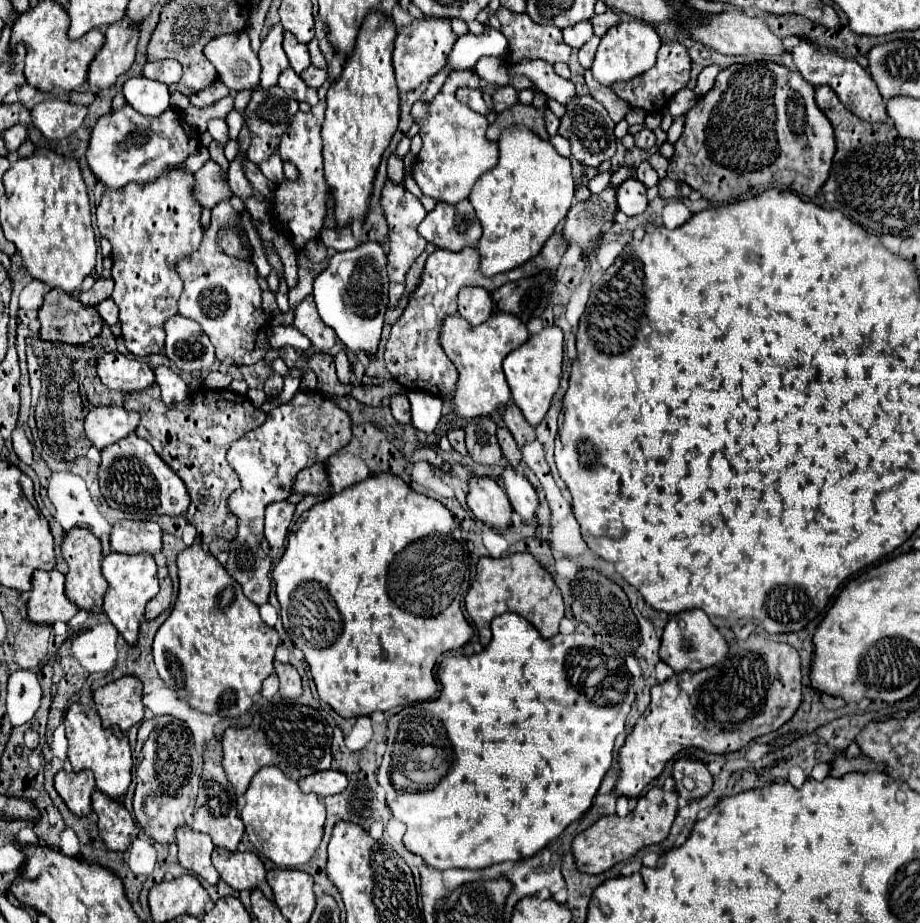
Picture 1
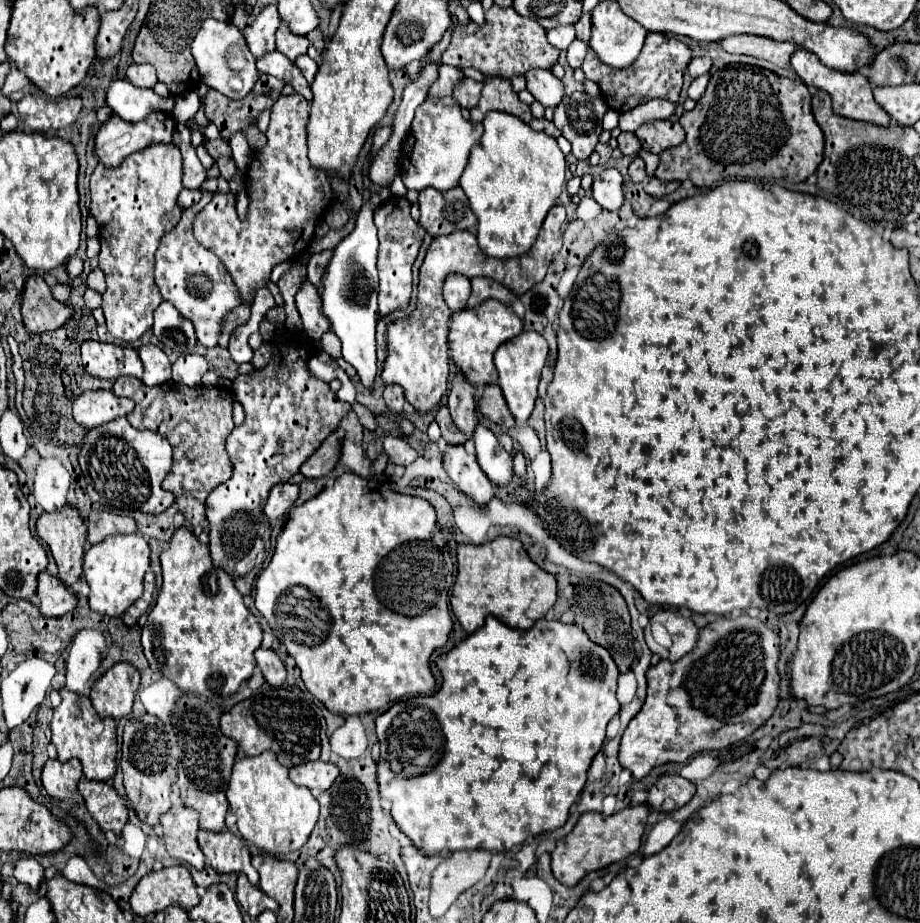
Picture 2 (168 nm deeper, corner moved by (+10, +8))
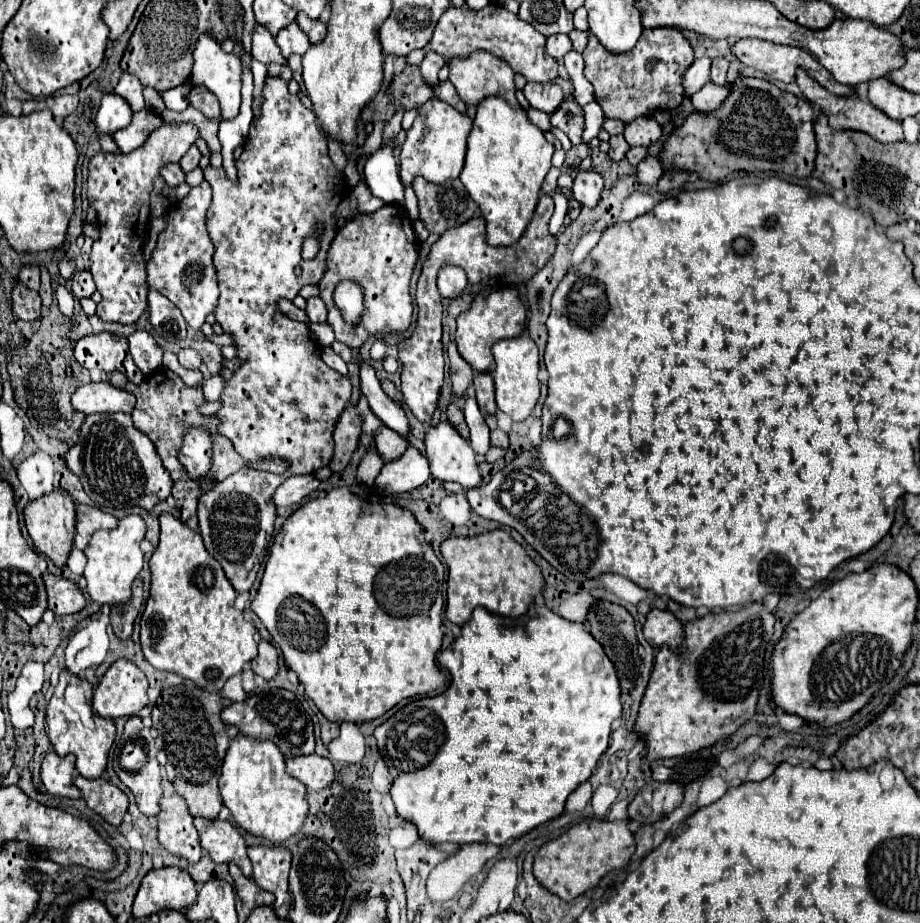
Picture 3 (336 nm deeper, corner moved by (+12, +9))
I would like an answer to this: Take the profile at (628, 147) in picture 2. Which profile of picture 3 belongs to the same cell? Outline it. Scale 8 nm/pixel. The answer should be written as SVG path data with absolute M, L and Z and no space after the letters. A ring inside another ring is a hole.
M618 134L618 136L612 136L610 138L610 150L608 150L608 156L610 156L610 160L614 160L614 162L620 162L624 156L626 156L626 152L628 152L628 142L624 140L624 136L622 134Z

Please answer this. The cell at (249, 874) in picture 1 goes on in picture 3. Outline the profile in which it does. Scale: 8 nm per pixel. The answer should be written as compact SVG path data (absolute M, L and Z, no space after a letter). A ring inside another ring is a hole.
M198 816L194 818L194 826L200 834L202 848L216 864L236 862L244 876L252 876L252 864L246 856L246 842L236 826L226 820L204 820Z

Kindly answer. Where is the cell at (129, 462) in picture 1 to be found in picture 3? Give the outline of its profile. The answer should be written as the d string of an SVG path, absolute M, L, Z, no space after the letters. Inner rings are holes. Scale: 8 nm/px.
M108 412L108 414L92 414L86 418L80 430L78 442L66 452L66 466L72 474L76 474L82 482L84 492L102 508L132 508L140 506L144 510L152 510L158 502L166 500L172 490L172 478L160 466L160 458L156 454L156 448L152 446L152 440L148 440L146 434L134 428L130 414L126 412Z

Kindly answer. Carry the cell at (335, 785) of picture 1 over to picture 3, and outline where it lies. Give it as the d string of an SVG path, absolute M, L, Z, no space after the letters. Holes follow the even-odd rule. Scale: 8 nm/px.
M318 754L296 756L286 760L286 772L298 778L308 790L322 790L334 782L334 766Z

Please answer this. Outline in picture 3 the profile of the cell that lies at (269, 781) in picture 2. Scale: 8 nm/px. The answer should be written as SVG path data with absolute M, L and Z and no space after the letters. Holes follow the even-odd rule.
M238 734L226 750L218 784L222 800L236 824L254 836L270 840L272 844L282 844L296 834L308 816L304 784L286 774L284 756L268 740Z

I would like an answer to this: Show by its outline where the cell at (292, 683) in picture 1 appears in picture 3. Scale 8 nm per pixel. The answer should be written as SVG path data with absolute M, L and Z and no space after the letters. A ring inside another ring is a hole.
M260 640L258 656L250 662L252 670L264 680L272 680L278 674L278 652L268 640Z

